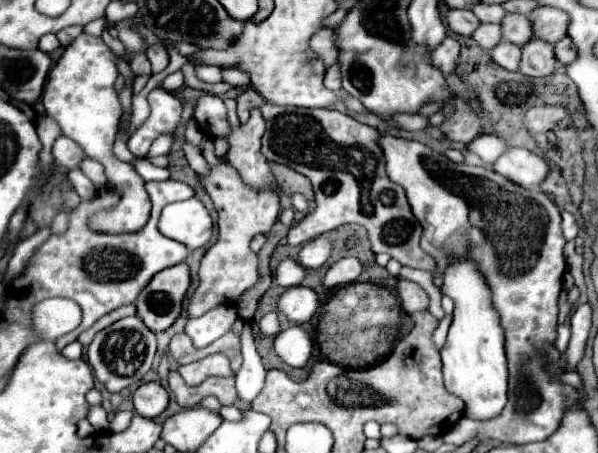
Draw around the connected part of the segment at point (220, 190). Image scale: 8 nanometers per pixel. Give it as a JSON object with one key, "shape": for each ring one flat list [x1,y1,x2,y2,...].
{"shape":[[220,158,218,164,214,166,208,166,208,174,198,174,198,180,216,206,218,240,208,248,200,262,198,270,200,282,188,304,188,312,192,316,202,316,220,304,234,304,244,290,256,284,258,260,256,254,250,250,250,242,256,234,267,234,280,214,278,194,270,188,258,190,248,186,240,178,238,170,234,170,234,166,226,162,226,158]]}

